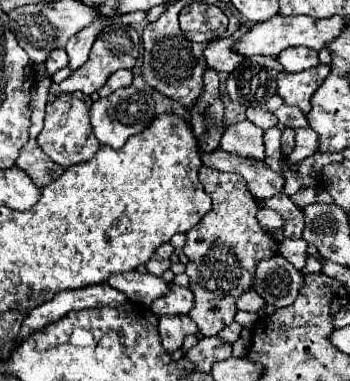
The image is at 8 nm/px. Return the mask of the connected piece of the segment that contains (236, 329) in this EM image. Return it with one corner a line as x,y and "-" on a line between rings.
233,321
233,323
231,323
231,325
227,325
223,331
219,331
219,335
217,335
217,337
219,337
223,343
233,345
233,343
239,339
241,329
243,329
243,327
241,327
239,323
235,323
235,321

